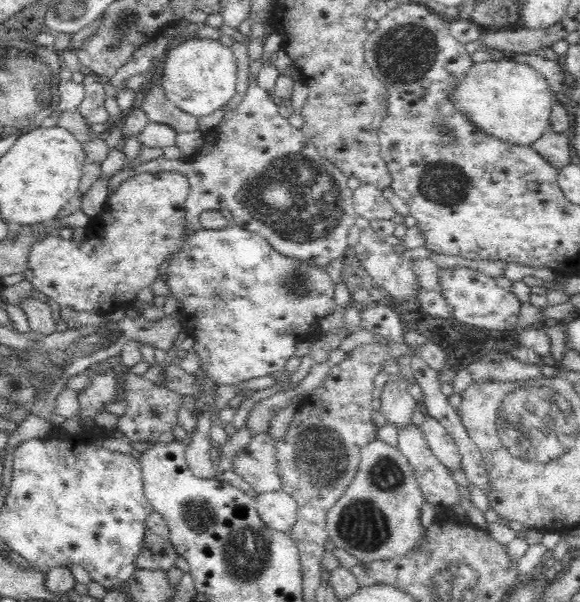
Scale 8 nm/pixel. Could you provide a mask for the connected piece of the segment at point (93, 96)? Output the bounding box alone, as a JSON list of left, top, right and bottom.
[78,74,109,124]

